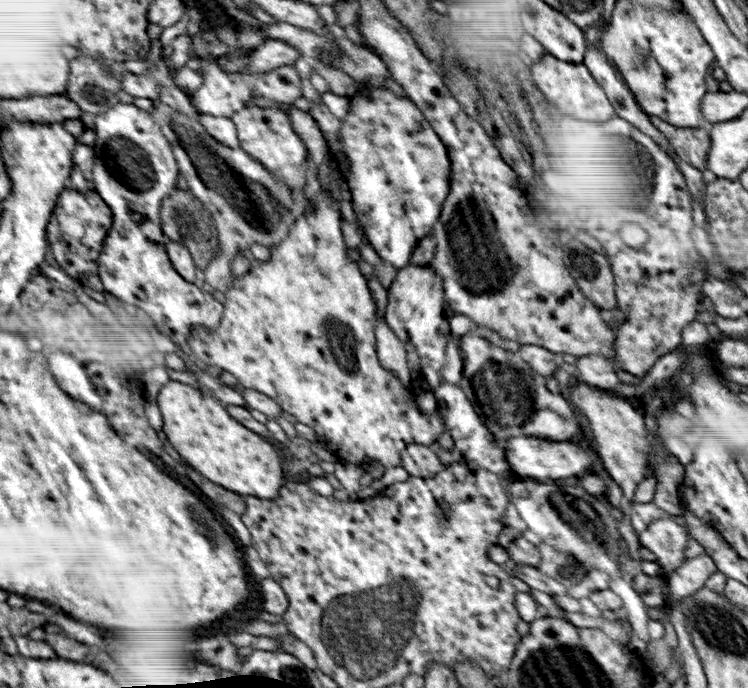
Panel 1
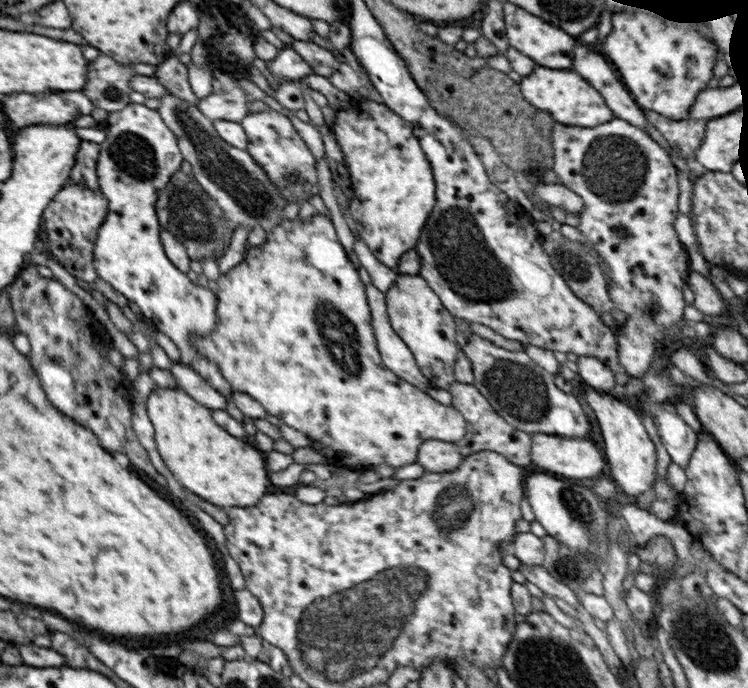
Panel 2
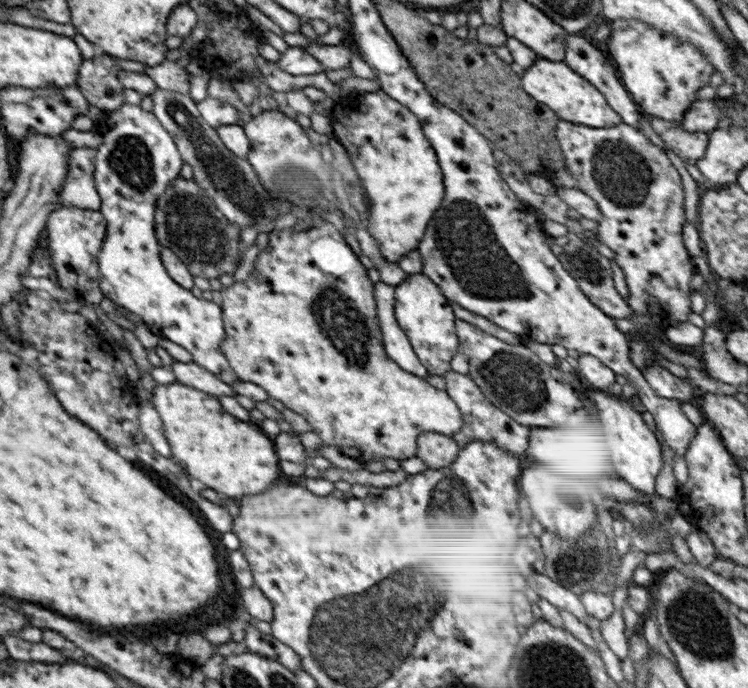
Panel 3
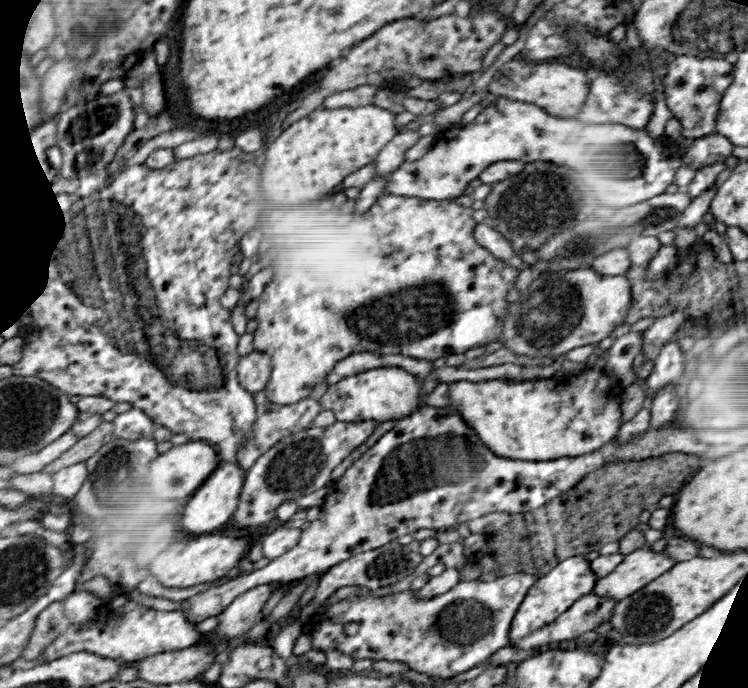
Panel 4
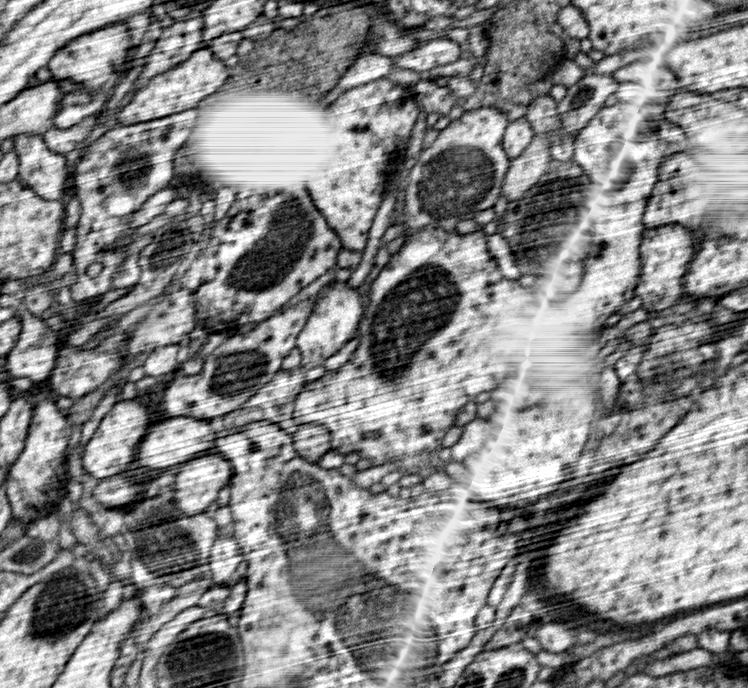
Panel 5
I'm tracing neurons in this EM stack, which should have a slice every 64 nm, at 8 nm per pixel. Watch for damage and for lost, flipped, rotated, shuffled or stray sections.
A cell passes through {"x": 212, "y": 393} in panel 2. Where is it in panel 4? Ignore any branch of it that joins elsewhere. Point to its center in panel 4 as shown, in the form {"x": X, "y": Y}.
{"x": 391, "y": 156}

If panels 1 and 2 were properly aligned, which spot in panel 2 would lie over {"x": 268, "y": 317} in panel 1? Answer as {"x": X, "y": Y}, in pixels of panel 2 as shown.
{"x": 264, "y": 311}

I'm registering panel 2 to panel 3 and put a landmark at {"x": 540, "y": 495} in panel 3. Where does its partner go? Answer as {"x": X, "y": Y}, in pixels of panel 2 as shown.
{"x": 544, "y": 497}

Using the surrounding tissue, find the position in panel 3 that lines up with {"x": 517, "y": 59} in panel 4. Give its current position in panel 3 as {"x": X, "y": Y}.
{"x": 60, "y": 284}

